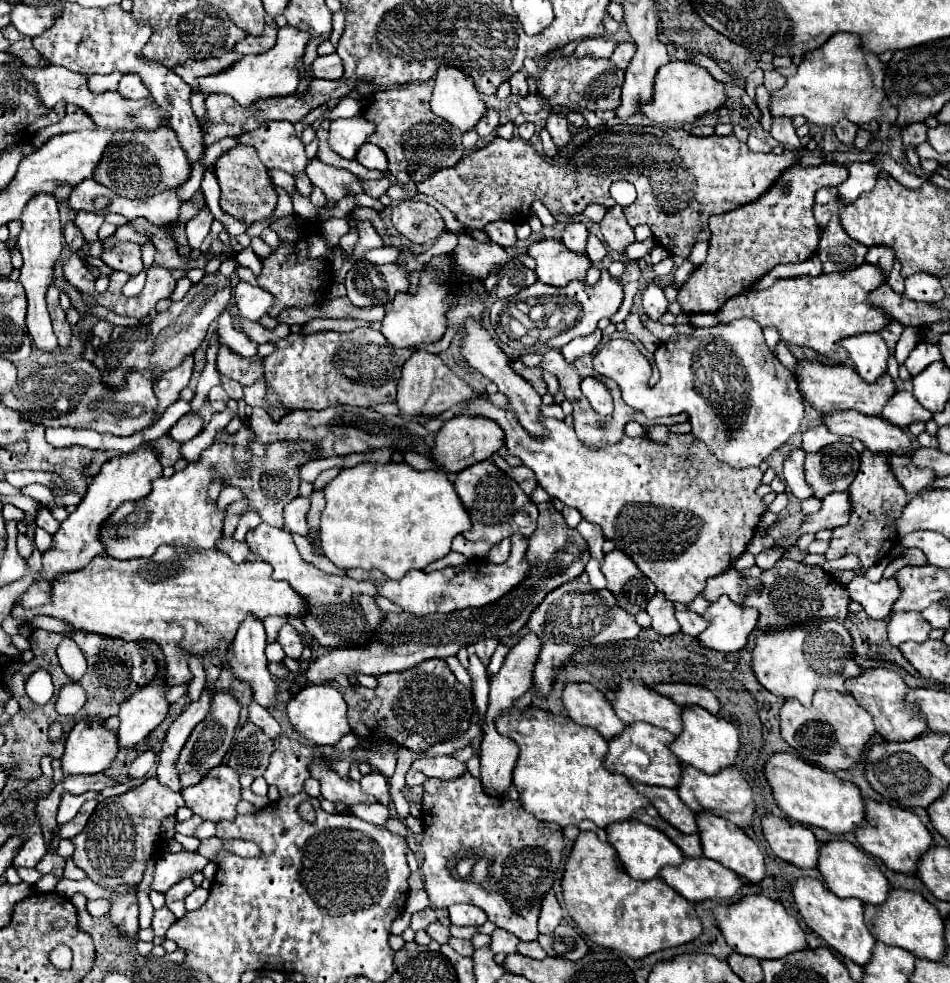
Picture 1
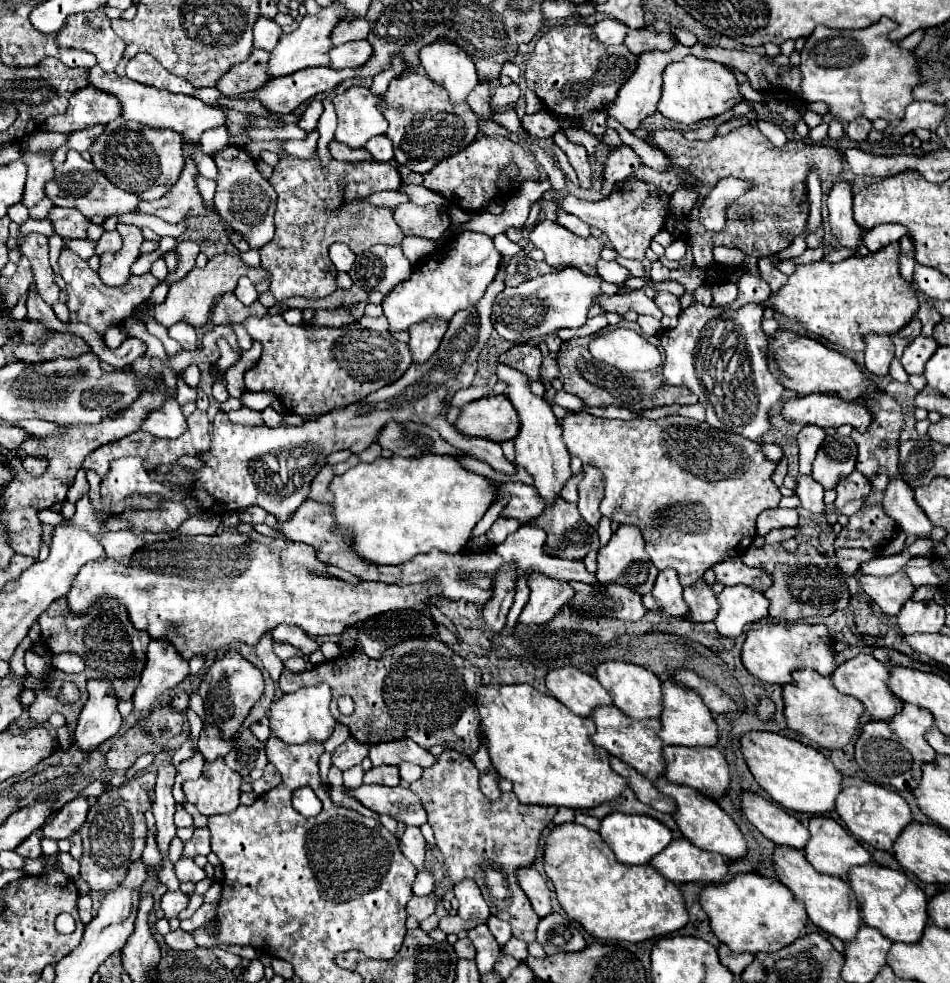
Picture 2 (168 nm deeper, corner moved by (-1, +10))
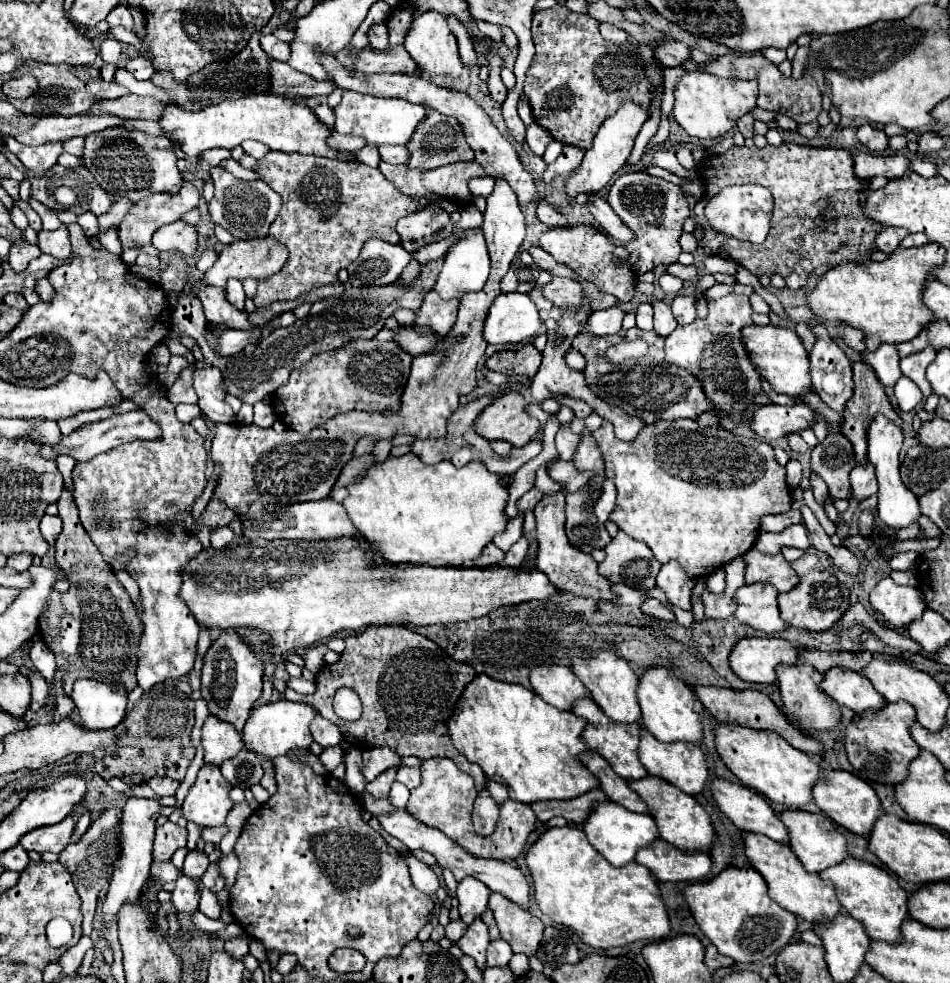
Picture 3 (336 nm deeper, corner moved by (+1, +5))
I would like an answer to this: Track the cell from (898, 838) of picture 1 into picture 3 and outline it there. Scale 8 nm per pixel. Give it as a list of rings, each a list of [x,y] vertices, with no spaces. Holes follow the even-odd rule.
[[[825,769],[823,779],[819,779],[819,783],[815,785],[813,799],[819,805],[819,809],[823,813],[827,813],[837,825],[841,825],[847,831],[851,831],[859,837],[865,837],[865,839],[869,839],[877,819],[885,815],[885,809],[877,797],[877,793],[873,791],[873,787],[867,785],[863,779],[855,777],[853,773],[847,773],[847,771]]]

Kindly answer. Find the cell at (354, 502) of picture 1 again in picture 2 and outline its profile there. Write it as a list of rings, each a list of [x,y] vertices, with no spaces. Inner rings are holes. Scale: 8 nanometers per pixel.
[[[421,456],[421,458],[377,458],[371,464],[357,464],[341,476],[335,476],[329,490],[335,500],[335,518],[341,530],[353,532],[355,550],[361,558],[373,564],[403,564],[417,554],[429,552],[433,548],[457,554],[467,540],[475,524],[483,518],[491,504],[497,502],[497,494],[493,494],[493,486],[485,476],[479,476],[461,466],[461,462],[453,456]]]

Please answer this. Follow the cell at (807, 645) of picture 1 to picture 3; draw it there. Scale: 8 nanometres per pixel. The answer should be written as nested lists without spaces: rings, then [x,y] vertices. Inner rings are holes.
[[[745,637],[731,655],[731,669],[747,683],[775,683],[777,665],[793,665],[799,651],[787,639]]]

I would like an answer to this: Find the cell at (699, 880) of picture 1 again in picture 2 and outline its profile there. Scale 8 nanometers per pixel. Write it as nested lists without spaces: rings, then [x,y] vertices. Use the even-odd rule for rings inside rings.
[[[675,838],[661,854],[649,860],[657,872],[671,882],[719,882],[727,874],[721,854],[709,854],[685,838]]]

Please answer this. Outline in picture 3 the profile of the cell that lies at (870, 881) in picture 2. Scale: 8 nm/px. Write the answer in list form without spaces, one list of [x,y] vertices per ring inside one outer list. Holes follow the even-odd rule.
[[[855,857],[845,859],[843,863],[837,863],[835,867],[829,867],[827,871],[819,873],[823,879],[829,879],[835,889],[839,903],[845,907],[845,911],[861,921],[865,925],[865,931],[871,939],[875,941],[885,941],[885,943],[901,943],[901,927],[909,919],[909,893],[899,885],[899,881],[889,875],[885,869],[875,867],[871,863],[859,861]]]

